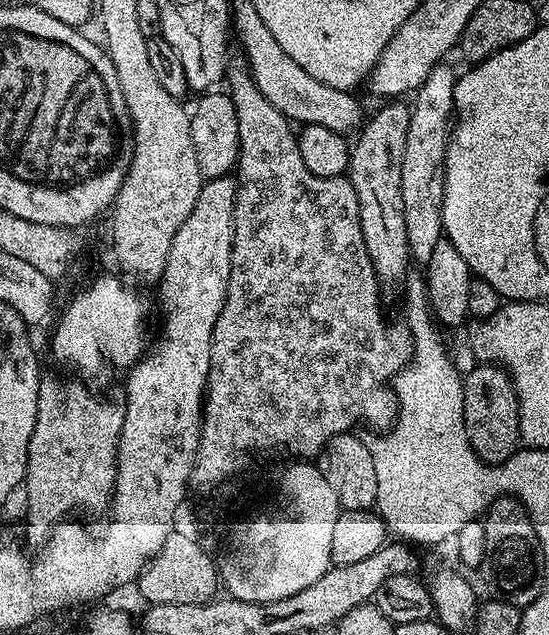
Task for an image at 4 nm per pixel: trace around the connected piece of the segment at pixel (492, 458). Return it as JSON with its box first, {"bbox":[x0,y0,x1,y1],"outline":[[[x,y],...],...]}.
{"bbox":[462,363,520,464],"outline":[[[479,363],[462,382],[462,421],[468,442],[485,464],[503,464],[512,453],[519,451],[520,410],[518,395],[509,372],[497,364]]]}

